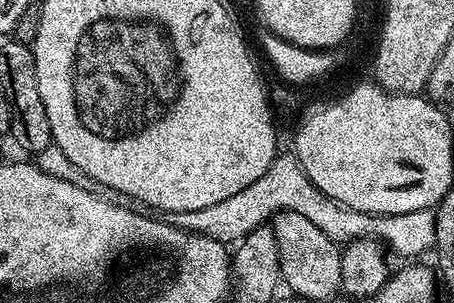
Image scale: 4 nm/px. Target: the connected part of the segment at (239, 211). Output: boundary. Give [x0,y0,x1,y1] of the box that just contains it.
[163,153,436,260]

